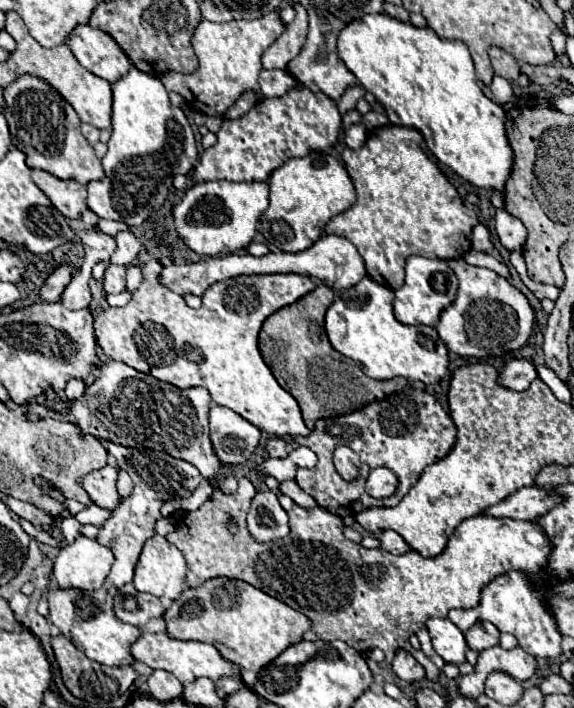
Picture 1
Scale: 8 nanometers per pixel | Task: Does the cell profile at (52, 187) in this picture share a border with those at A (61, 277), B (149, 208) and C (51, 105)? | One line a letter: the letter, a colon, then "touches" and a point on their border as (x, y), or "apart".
A: apart
B: touches (86, 197)
C: touches (59, 177)

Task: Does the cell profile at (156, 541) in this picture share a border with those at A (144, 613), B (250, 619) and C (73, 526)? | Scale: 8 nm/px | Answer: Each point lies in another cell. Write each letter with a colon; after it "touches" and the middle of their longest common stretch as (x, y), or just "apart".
A: touches (147, 593)
B: touches (179, 595)
C: apart

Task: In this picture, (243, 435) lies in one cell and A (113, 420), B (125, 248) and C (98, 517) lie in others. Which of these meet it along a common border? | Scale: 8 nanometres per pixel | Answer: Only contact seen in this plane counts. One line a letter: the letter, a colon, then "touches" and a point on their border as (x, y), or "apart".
A: touches (209, 436)
B: apart
C: apart

